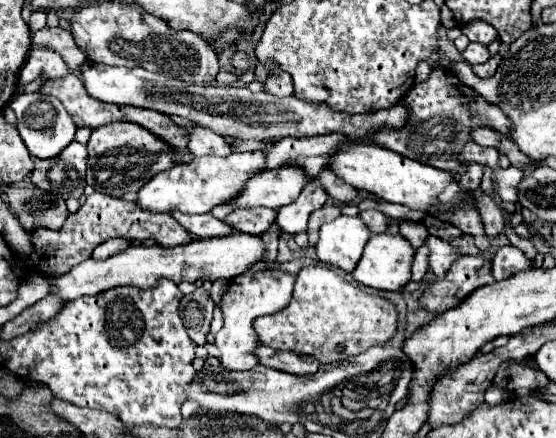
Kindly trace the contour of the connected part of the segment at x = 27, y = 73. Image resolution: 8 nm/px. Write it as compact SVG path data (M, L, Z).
M32 46L24 66L18 72L18 82L20 84L30 84L38 78L54 80L54 78L62 78L62 76L68 76L68 74L80 76L80 70L82 70L82 66L70 70L68 64L56 52L44 50L40 46Z

